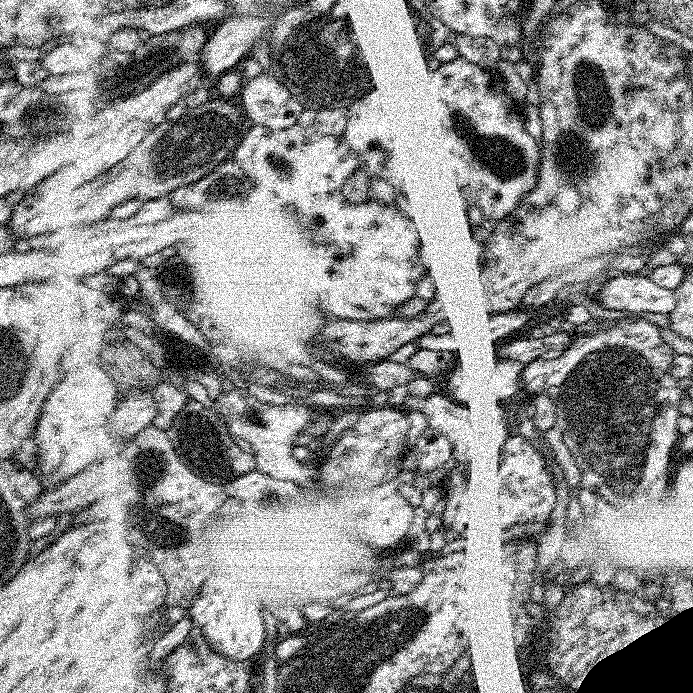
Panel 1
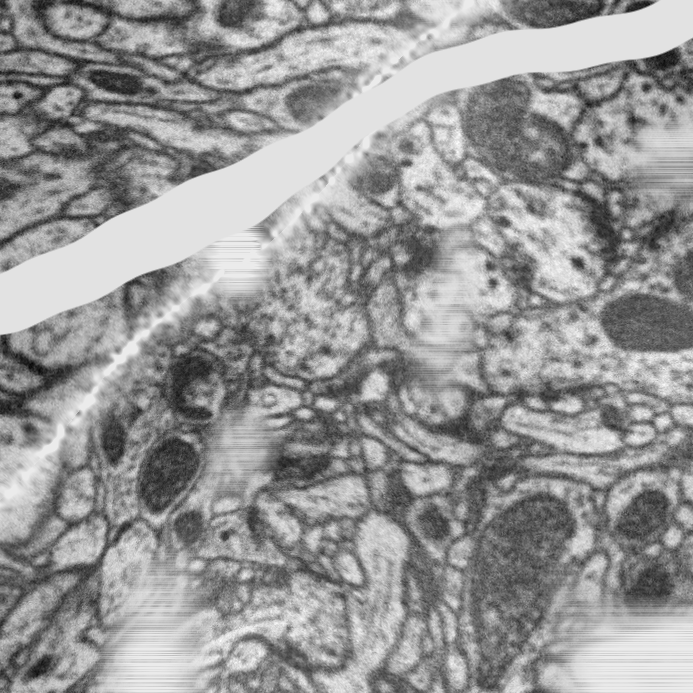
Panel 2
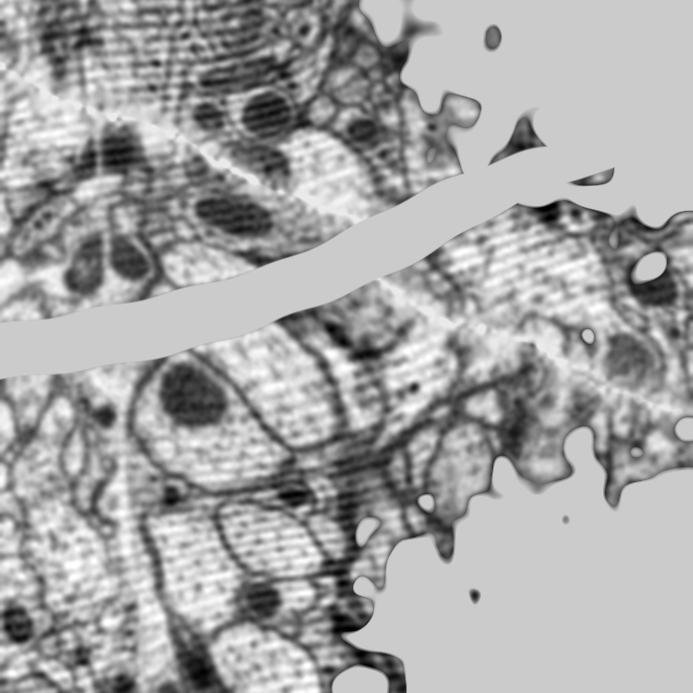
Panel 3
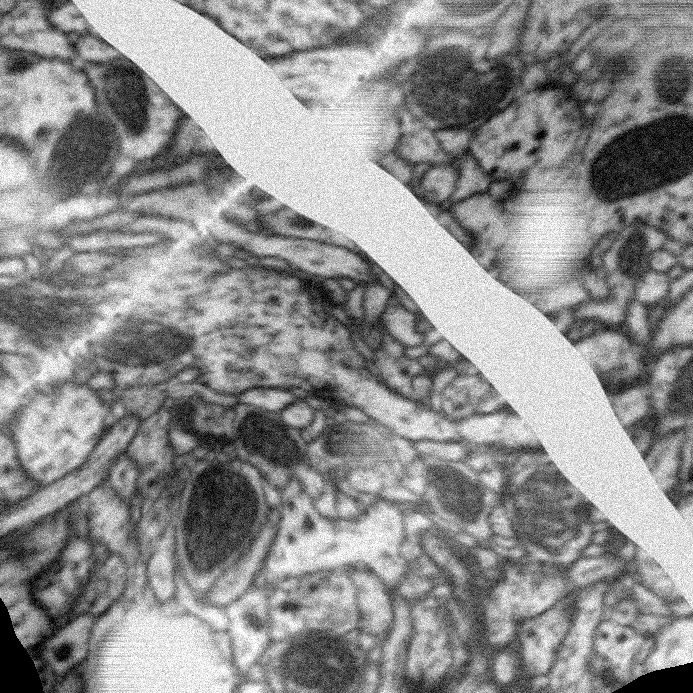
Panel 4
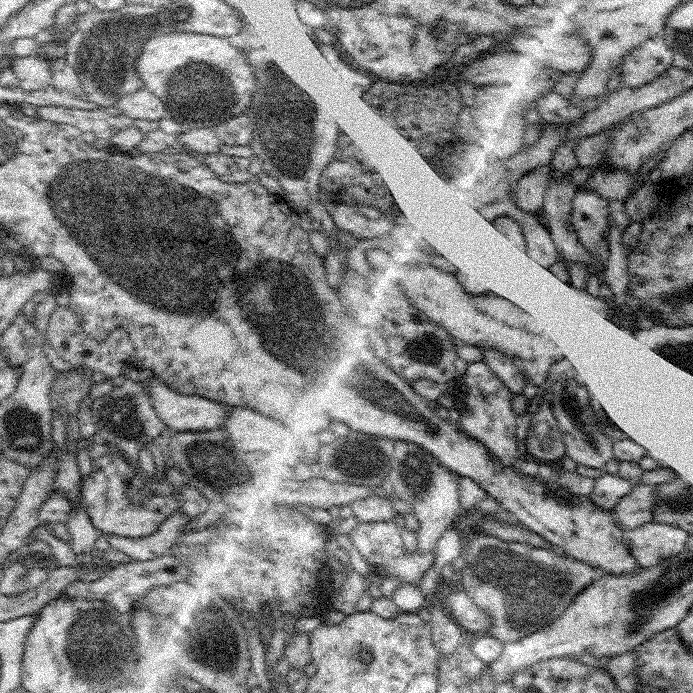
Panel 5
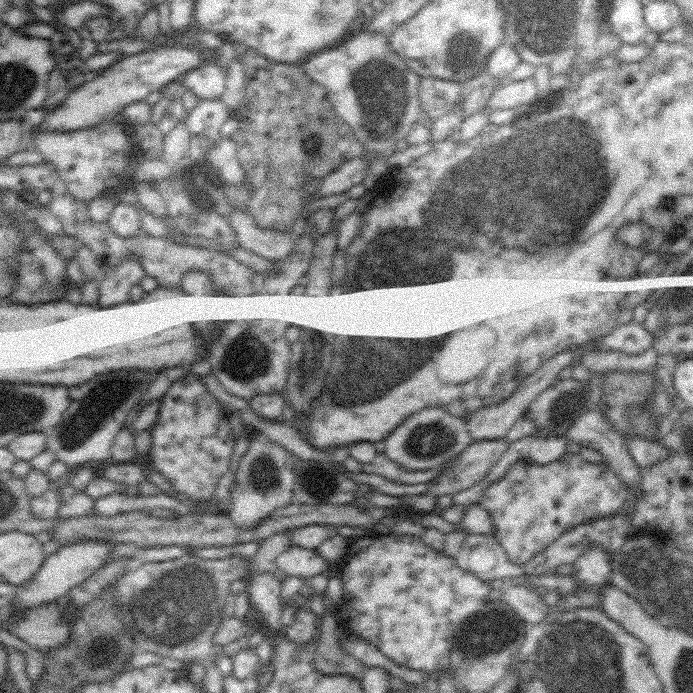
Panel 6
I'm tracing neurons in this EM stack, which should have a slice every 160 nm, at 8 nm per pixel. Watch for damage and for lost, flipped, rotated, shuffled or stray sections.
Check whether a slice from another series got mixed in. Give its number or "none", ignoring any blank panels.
3

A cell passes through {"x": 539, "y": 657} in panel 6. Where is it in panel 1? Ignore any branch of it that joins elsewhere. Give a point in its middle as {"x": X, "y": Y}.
{"x": 227, "y": 611}

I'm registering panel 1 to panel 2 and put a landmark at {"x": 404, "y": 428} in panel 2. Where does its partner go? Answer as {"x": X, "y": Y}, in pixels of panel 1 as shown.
{"x": 428, "y": 375}

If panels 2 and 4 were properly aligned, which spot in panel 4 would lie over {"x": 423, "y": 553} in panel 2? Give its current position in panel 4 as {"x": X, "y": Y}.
{"x": 457, "y": 521}

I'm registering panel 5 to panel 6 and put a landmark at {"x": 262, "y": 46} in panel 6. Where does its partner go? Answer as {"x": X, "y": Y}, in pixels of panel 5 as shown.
{"x": 431, "y": 73}

